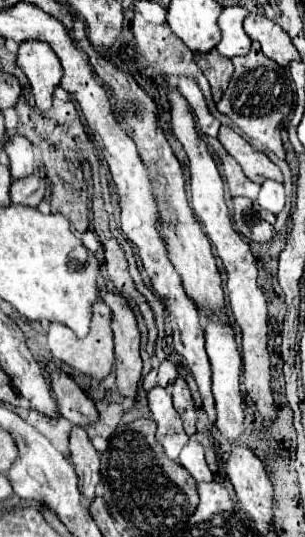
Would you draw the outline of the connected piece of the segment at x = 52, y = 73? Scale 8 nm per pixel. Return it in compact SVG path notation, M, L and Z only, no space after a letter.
M29 39L19 43L17 65L31 83L37 107L41 111L47 111L51 107L53 89L59 85L59 79L63 75L59 57L47 43Z

